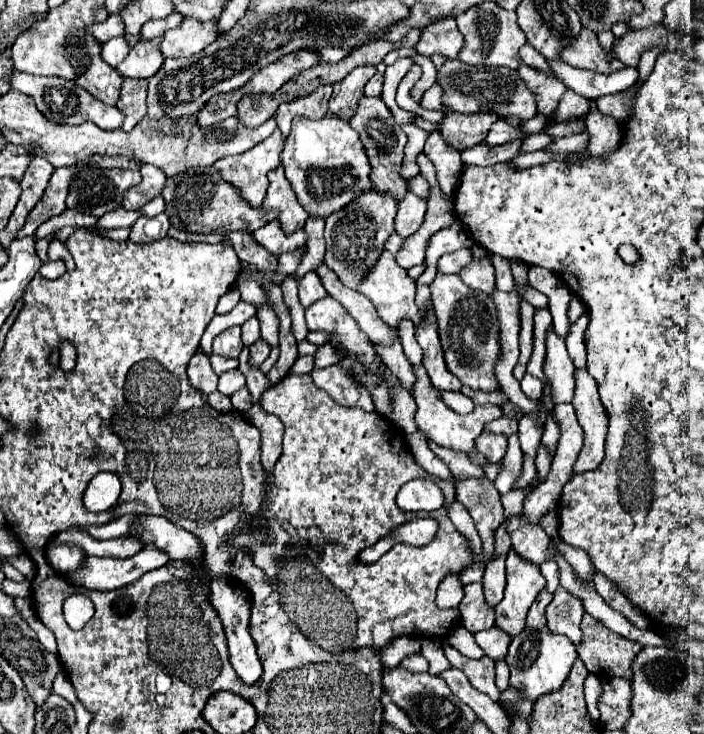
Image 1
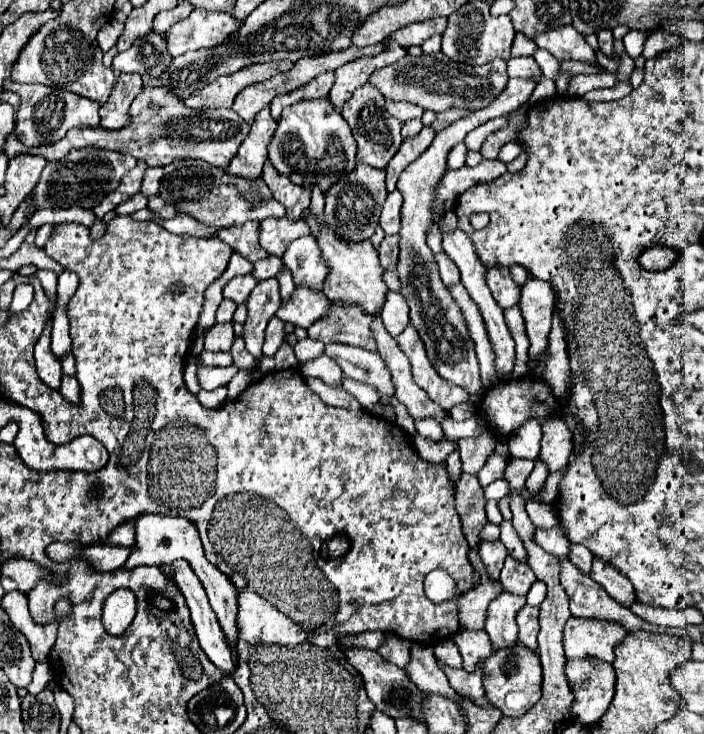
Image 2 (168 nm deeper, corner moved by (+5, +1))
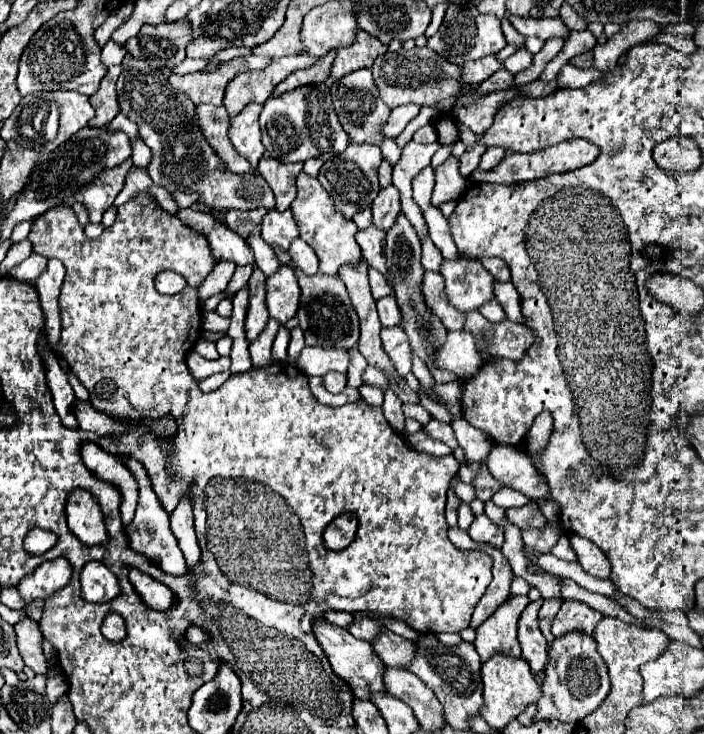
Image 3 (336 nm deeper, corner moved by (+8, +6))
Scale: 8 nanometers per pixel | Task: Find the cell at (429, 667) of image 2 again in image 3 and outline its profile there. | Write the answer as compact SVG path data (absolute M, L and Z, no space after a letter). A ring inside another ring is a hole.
M382 629L372 645L374 645L374 651L378 653L378 657L388 667L406 669L406 665L414 657L414 643L392 633L392 631L388 631L388 629Z

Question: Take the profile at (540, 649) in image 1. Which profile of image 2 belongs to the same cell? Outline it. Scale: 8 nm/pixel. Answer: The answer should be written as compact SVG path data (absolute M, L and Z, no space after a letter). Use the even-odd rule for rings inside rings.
M521 642L513 644L513 648L495 650L487 658L483 672L489 674L487 684L483 684L485 694L505 716L521 716L541 698L541 658L535 650L521 646Z

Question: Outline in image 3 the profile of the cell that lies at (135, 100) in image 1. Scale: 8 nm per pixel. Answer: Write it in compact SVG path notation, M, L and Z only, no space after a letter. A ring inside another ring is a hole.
M112 65L108 69L106 77L102 79L98 91L90 95L90 105L94 107L96 115L94 115L94 119L88 125L92 125L92 127L104 127L104 125L108 125L118 115L118 99L116 99L114 83L116 83L120 71L122 71L120 65Z

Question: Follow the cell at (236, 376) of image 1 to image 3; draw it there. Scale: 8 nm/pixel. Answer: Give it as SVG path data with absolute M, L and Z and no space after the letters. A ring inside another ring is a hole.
M192 351L188 355L188 367L190 367L190 373L194 375L194 379L202 381L202 379L206 379L210 375L228 371L230 369L230 357L220 357L216 361L208 361L208 359L200 357L196 351Z

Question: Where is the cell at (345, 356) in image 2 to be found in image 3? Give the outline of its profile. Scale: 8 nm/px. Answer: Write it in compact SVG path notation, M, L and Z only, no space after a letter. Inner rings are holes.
M304 347L298 359L298 367L310 375L326 375L330 371L344 373L348 369L348 351L342 349L318 349L318 347Z

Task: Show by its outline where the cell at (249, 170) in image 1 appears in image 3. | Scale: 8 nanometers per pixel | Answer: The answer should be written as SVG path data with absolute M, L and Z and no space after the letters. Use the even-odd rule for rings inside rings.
M250 103L246 105L246 109L242 109L242 113L238 113L232 123L230 123L230 131L228 137L234 145L234 149L246 157L252 167L258 165L262 153L264 153L264 145L260 143L260 125L258 125L258 115L260 115L262 105L258 103Z

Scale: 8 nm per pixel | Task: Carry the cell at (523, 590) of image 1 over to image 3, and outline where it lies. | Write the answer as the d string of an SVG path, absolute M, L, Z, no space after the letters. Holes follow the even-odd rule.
M510 597L480 625L480 629L476 631L474 645L484 663L494 655L522 657L516 631L518 617L528 603L528 597Z

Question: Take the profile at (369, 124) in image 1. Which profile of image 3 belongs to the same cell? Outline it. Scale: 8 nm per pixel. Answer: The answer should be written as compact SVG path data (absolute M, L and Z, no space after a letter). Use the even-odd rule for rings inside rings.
M358 69L354 73L348 73L346 77L334 81L330 85L330 97L334 103L334 109L338 113L340 125L344 127L344 131L348 133L348 137L354 143L370 143L370 145L380 145L384 141L382 135L382 125L388 121L390 117L390 109L382 103L382 99L378 97L378 89L374 85L372 73L370 69Z

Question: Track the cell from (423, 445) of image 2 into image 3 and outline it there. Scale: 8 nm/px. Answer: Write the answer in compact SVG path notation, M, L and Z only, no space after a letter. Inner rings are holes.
M430 419L430 423L424 425L424 429L426 429L426 433L430 433L434 439L446 443L452 451L458 447L458 441L456 441L456 437L454 437L454 431L452 431L450 423L442 423L442 421L438 421L438 419Z

